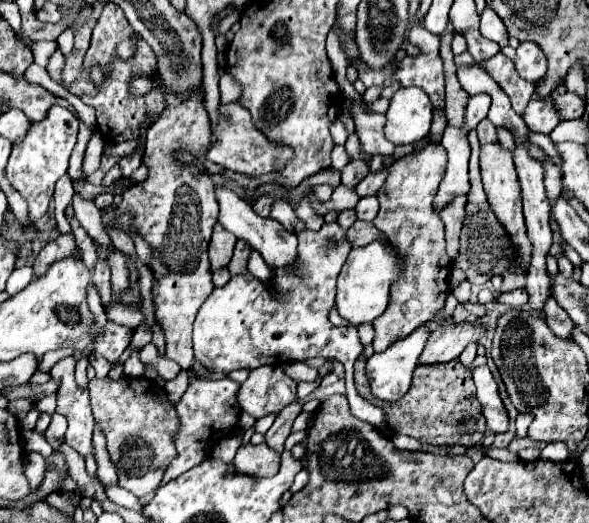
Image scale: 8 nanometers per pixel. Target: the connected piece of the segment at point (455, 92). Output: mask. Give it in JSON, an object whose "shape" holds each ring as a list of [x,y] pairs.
{"shape":[[[448,21],[445,33],[440,37],[440,56],[445,65],[445,89],[447,89],[447,101],[445,101],[445,113],[447,113],[447,123],[461,127],[469,95],[461,87],[457,77],[457,67],[454,63],[454,55],[451,51],[451,42],[456,35],[456,31]]]}

